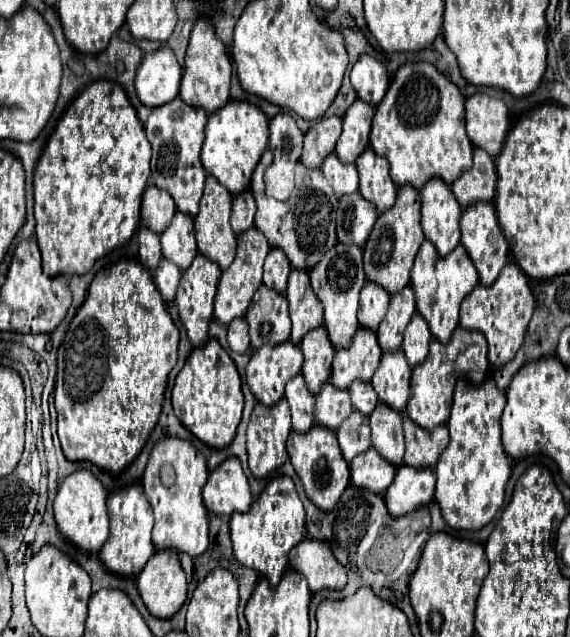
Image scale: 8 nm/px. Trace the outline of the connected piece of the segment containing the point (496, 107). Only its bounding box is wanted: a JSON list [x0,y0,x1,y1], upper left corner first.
[465,93,509,157]

